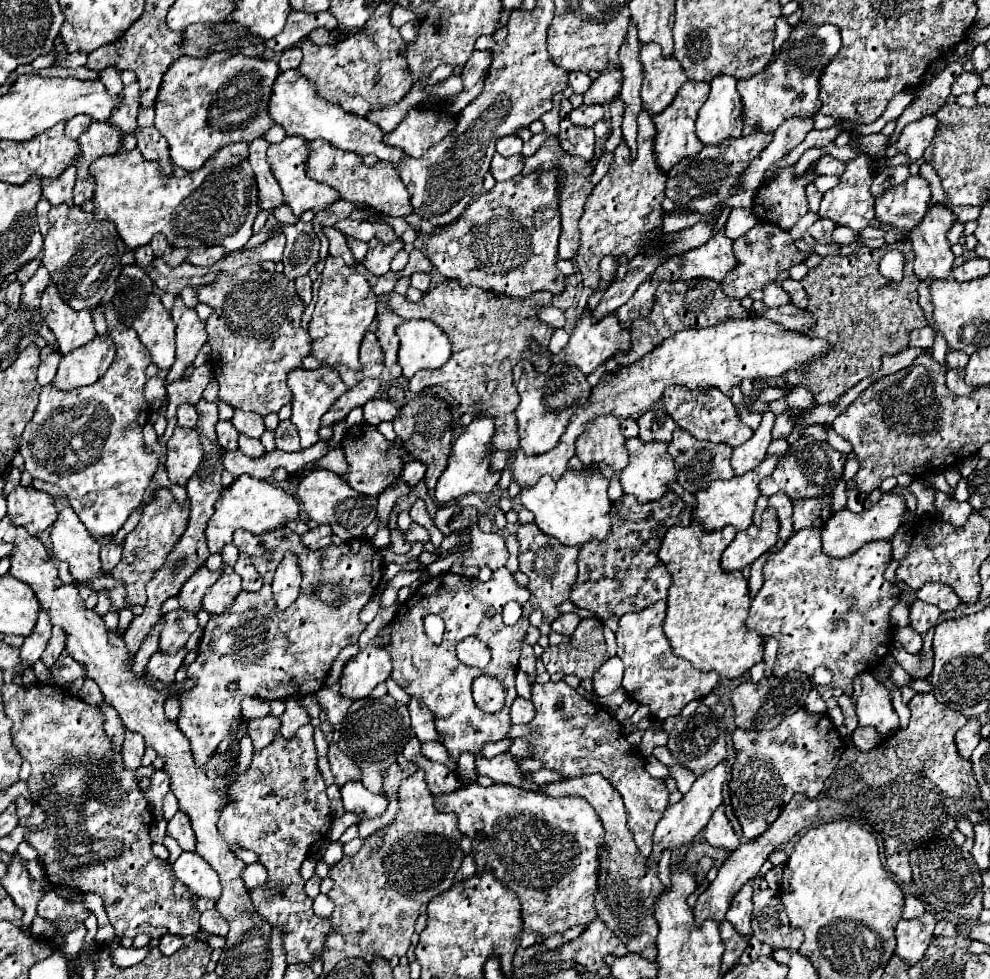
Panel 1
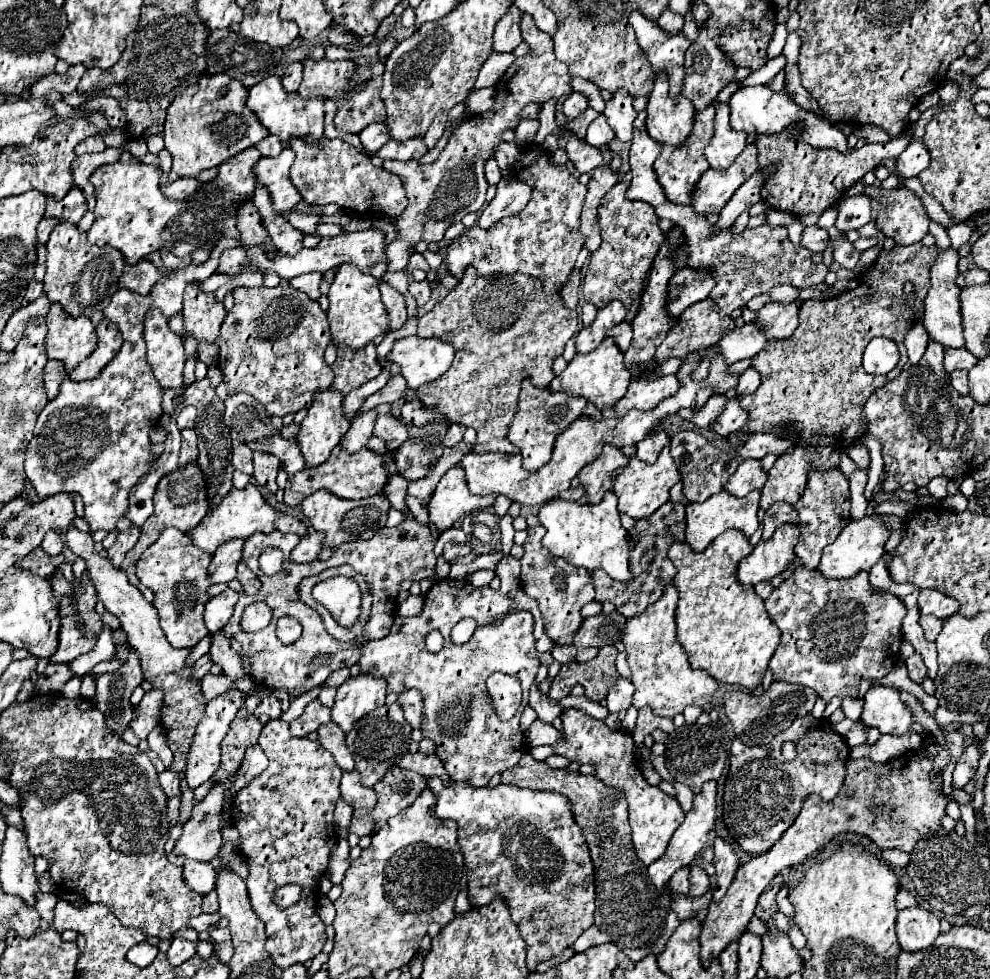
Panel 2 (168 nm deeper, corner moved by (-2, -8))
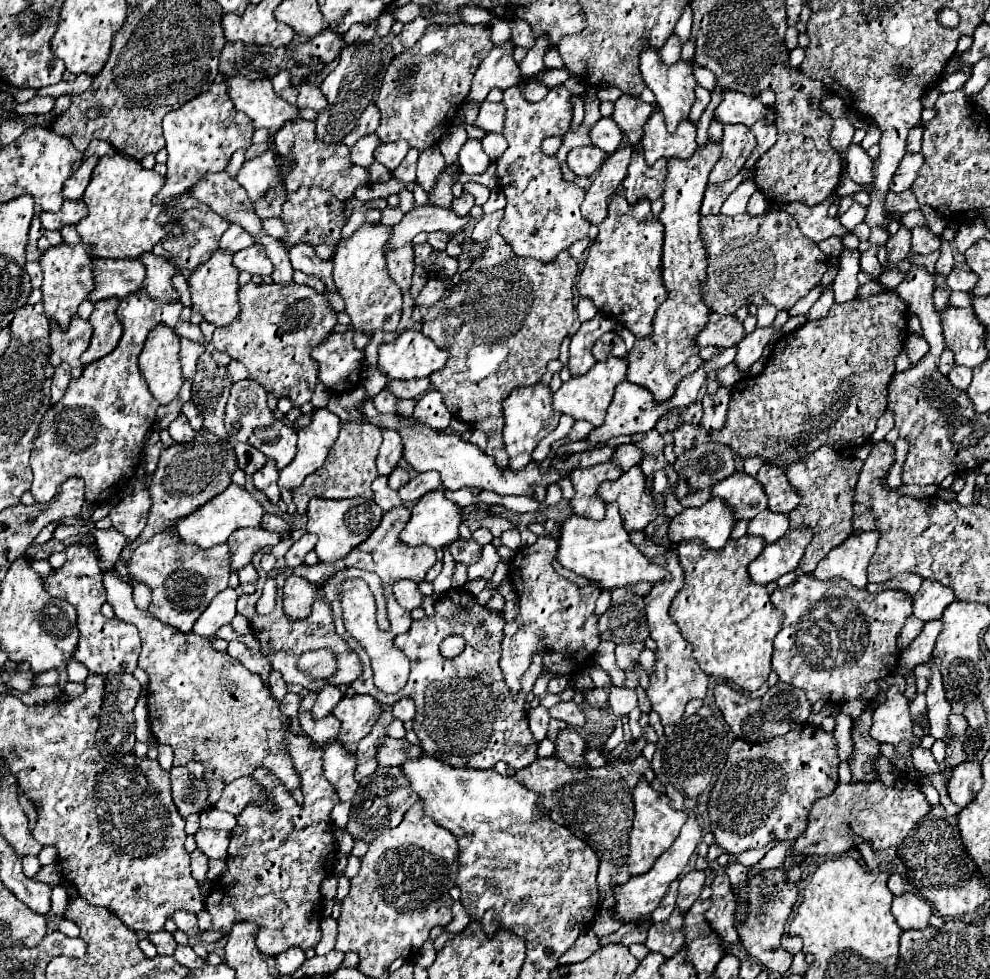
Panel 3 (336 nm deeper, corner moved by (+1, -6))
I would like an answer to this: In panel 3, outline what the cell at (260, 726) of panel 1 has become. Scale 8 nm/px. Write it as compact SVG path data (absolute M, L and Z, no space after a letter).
M238 777L224 787L222 797L216 803L216 809L238 815L250 801L264 801L266 795L252 777Z

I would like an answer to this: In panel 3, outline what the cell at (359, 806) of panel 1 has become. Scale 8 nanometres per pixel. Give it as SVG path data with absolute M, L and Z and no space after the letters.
M330 743L324 747L324 777L334 785L340 801L352 801L358 791L354 767L354 755L346 753L340 743Z

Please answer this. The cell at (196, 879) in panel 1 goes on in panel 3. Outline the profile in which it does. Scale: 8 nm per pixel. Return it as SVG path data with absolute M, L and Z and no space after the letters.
M194 851L190 853L190 859L192 859L192 877L200 883L206 879L206 871L208 871L208 857L202 853L202 851Z

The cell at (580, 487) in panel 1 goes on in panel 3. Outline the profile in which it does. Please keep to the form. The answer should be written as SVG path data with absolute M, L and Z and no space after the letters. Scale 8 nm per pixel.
M616 503L606 505L606 517L600 521L586 519L580 515L570 515L564 521L560 521L560 539L558 539L558 563L562 563L566 569L572 569L576 575L586 577L590 581L598 581L604 589L616 589L626 583L658 583L670 579L670 573L660 567L652 565L628 539L628 531L624 529L622 517L618 513Z

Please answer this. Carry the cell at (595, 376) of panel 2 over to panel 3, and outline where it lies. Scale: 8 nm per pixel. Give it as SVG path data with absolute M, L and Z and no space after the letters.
M626 359L598 361L598 363L594 363L594 367L586 375L572 375L566 383L562 383L562 387L552 397L554 409L558 413L570 415L574 419L586 419L594 427L598 427L604 421L604 415L606 415L606 409L612 401L616 385L622 383L624 379L626 379Z

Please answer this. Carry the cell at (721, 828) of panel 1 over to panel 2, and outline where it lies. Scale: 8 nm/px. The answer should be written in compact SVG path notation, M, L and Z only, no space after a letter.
M721 837L715 839L713 849L715 849L713 867L715 867L715 875L717 875L717 887L713 891L713 901L719 903L725 897L729 885L733 883L733 877L735 877L737 865L739 865L739 859L737 859L735 851L731 849L731 845L727 841L723 841Z

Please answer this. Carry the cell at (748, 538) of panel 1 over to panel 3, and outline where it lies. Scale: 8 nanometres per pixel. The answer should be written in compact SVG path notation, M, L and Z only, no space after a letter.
M798 527L794 531L788 531L782 539L766 545L764 551L748 567L750 579L754 583L766 585L770 581L778 581L784 573L794 571L810 539L810 527Z

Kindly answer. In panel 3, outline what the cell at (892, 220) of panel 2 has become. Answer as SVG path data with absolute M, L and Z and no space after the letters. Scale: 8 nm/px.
M900 225L898 233L886 241L886 251L888 251L890 263L898 263L898 261L906 259L906 255L910 253L910 235L912 235L910 229Z

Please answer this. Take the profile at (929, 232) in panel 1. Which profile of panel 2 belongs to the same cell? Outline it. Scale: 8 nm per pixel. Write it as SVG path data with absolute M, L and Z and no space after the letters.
M955 249L939 251L933 267L931 267L931 289L923 301L925 305L925 315L923 315L923 325L929 333L931 339L941 343L943 347L953 347L953 349L963 349L965 347L965 337L963 337L963 323L961 323L961 301L959 293L961 287L955 285L955 277L959 275L957 271L957 261L959 253Z

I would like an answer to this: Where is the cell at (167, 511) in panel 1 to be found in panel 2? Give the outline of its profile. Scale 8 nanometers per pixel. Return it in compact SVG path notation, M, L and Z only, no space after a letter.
M187 463L187 465L183 465L183 467L177 467L177 469L171 471L171 473L165 473L165 475L161 477L159 485L157 485L153 503L155 503L155 511L153 511L153 515L145 521L145 525L141 527L141 537L139 537L137 545L127 553L127 559L125 559L125 565L129 565L129 567L125 567L125 573L129 575L129 581L131 581L137 589L141 589L141 593L145 595L147 601L153 601L155 595L153 595L153 591L151 591L149 587L141 585L141 581L137 579L137 575L135 575L135 571L133 571L135 561L141 557L141 553L143 553L149 545L153 545L153 541L157 541L157 537L161 535L163 529L175 527L175 529L181 529L181 531L191 531L191 529L195 529L195 527L203 521L203 517L205 517L207 511L211 509L211 503L209 503L209 493L207 493L207 481L205 481L205 475L203 475L201 467L199 467L197 463Z

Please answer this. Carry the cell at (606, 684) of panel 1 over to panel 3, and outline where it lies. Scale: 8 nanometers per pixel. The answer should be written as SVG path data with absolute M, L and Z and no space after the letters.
M612 687L608 703L610 703L616 717L628 715L632 709L636 709L636 691L624 689L624 687Z

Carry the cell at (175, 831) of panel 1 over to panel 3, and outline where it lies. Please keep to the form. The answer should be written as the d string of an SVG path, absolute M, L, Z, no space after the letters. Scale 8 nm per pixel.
M198 829L194 839L196 839L198 849L204 855L208 855L210 859L226 859L230 833L226 833L226 831L212 831L212 829Z

